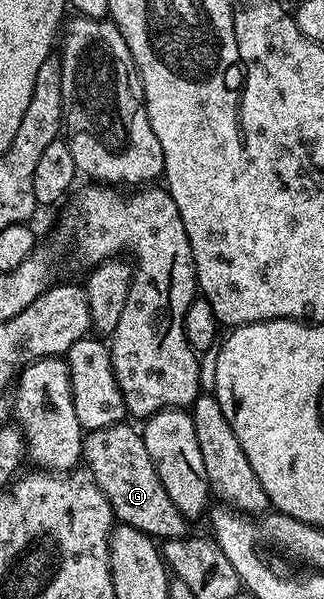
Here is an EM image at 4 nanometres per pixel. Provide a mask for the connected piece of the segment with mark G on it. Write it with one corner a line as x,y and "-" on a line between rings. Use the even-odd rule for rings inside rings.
119,424
89,431
82,444
82,457
85,469
96,480
96,484
104,492
108,504
112,508
115,519
123,526
131,526
140,532
150,535
155,540
187,537
188,519
182,515
180,508
172,504
168,492
164,492
164,484
160,484
158,470
154,466
152,456
148,456
148,448
144,448
144,440
137,429

